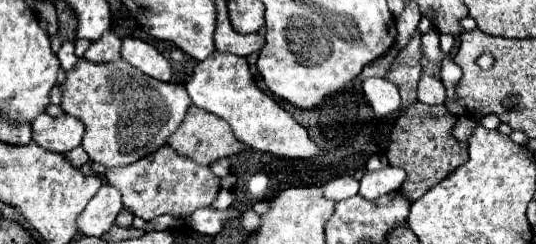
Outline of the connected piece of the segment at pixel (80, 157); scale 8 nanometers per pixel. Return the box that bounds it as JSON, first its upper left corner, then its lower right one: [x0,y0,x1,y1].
[66,147,88,167]

